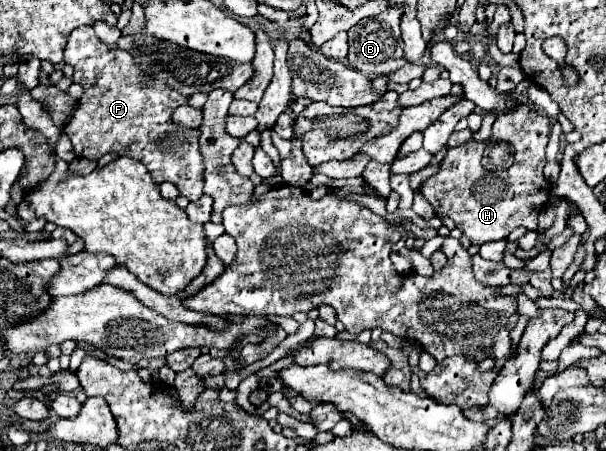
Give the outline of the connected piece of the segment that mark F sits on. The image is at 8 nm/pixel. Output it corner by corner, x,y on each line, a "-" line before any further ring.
92,26
76,28
70,34
68,44
64,48
64,62
74,68
72,80
84,88
84,96
80,98
80,104
78,104
74,116
64,126
64,132
68,134
68,138
72,142
74,154
78,158
88,158
94,162
108,152
116,152
118,156
130,156
134,160
140,160
148,168
148,172
156,184
172,182
180,190
180,194
186,196
190,202
198,200
202,196
202,186
204,186
204,164
202,164
202,156
198,152
198,130
192,130
186,126
178,128
172,122
172,110
186,104
188,98
182,96
180,92
168,88
162,80
154,80
154,84
148,88
138,86
140,78
146,76
146,72
142,72
136,66
136,62
132,60
132,56
128,52
124,52
116,46
104,46
96,38

